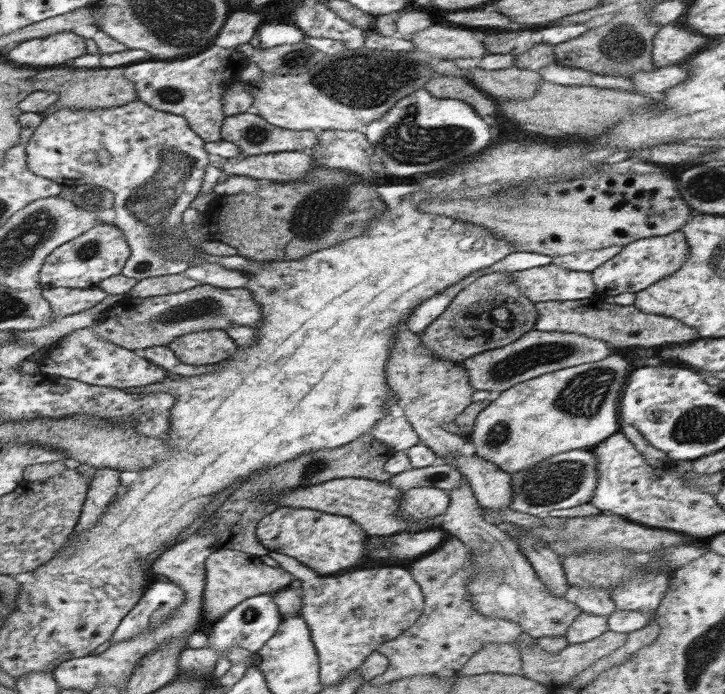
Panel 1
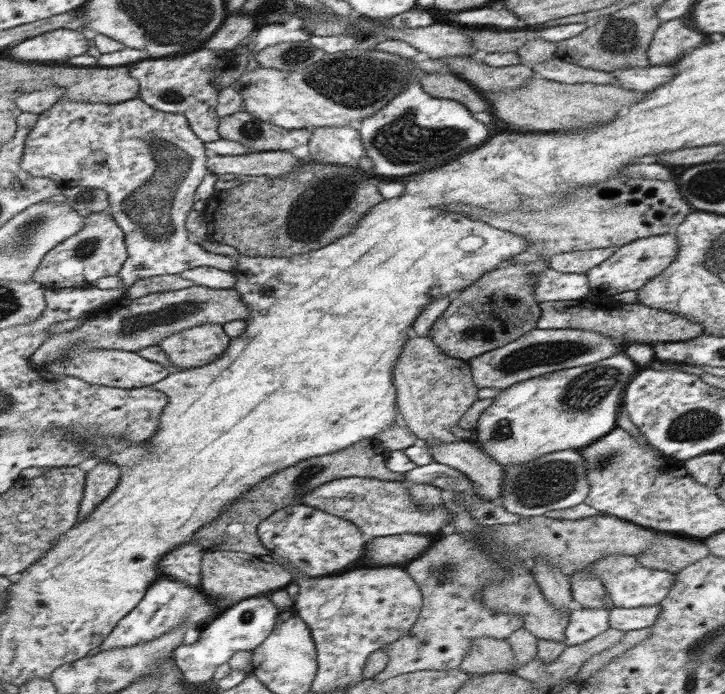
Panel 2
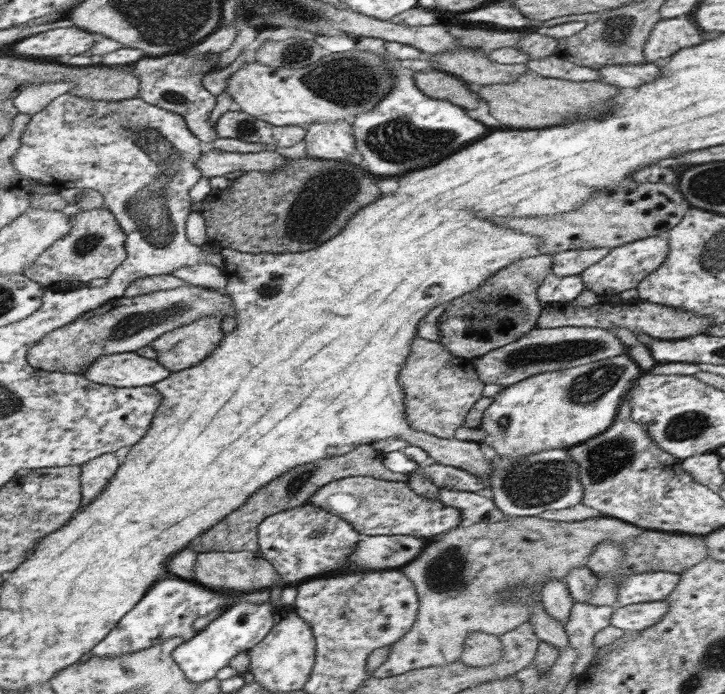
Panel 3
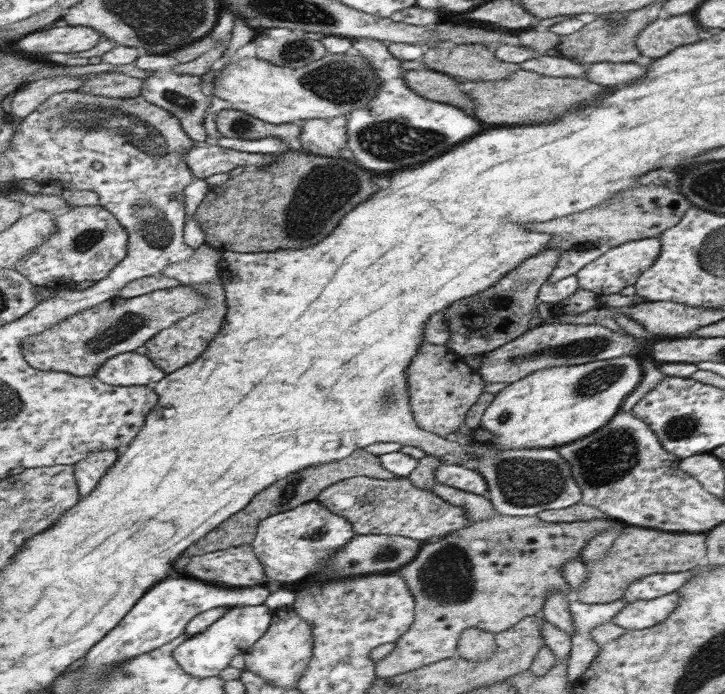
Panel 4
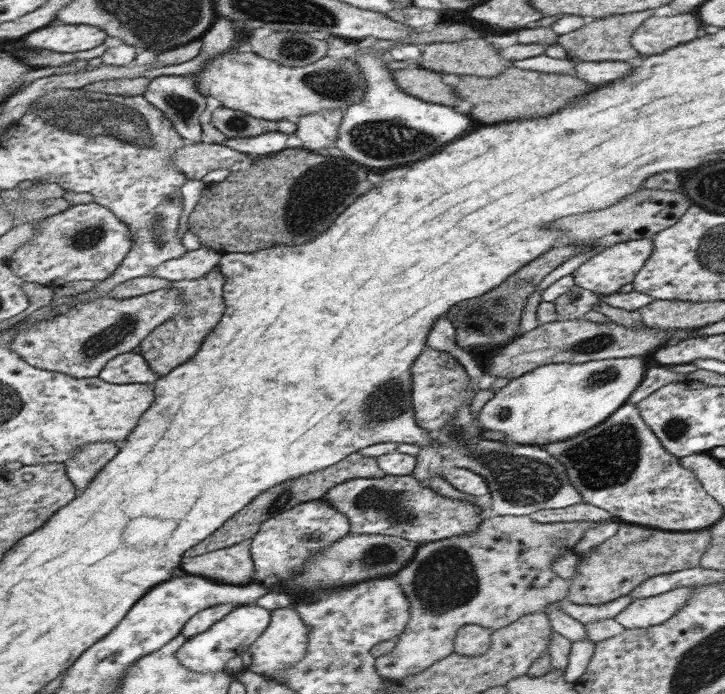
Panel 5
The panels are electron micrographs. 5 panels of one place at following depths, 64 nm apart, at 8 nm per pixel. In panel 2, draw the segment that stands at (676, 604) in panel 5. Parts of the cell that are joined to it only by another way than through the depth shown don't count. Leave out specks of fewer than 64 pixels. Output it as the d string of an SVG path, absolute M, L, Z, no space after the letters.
M639 606L638 608L612 607L609 614L609 628L628 632L652 627L659 618L661 606Z

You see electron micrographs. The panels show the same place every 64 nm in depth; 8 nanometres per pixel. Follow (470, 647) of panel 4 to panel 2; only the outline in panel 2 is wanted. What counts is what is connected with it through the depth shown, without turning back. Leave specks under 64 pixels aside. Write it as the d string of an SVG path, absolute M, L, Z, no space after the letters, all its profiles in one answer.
M483 636L473 640L472 649L464 657L460 667L464 672L484 675L504 670L513 670L514 654L511 644L506 640Z

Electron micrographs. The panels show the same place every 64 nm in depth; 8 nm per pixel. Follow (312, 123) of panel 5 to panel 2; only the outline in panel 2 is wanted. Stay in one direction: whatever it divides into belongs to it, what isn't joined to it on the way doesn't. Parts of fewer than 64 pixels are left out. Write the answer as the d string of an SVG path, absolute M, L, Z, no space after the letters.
M355 126L315 128L307 145L308 159L320 164L342 164L359 168L360 158L367 154Z

